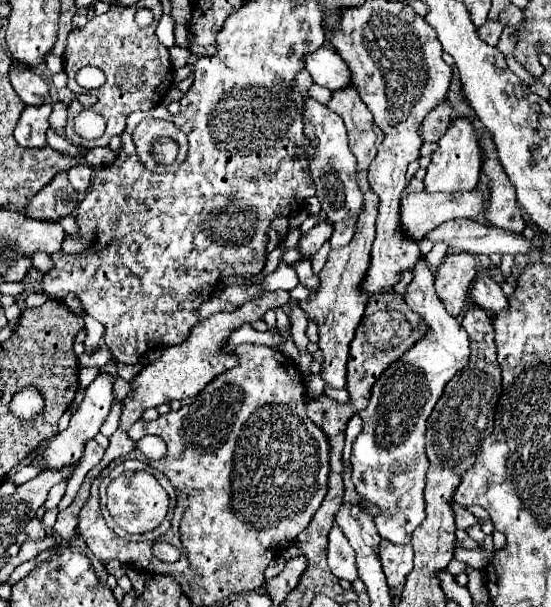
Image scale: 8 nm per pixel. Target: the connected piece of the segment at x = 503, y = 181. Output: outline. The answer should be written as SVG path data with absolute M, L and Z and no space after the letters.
M489 135L483 141L483 151L485 151L483 171L491 179L491 199L489 199L489 207L487 207L487 213L485 213L487 221L495 227L521 233L523 227L525 227L525 221L523 221L521 211L517 207L515 189L509 183L507 175L503 173L503 167L499 163L497 155L495 155L495 147L493 147Z

